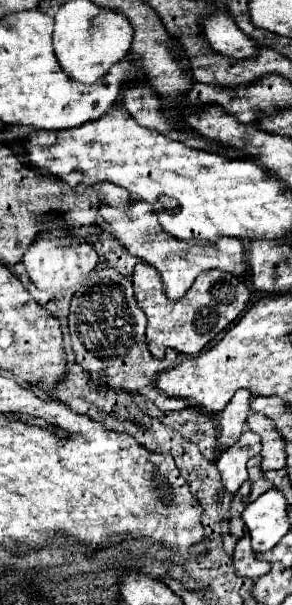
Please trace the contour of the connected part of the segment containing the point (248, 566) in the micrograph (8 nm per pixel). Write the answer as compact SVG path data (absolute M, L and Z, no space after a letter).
M244 535L236 543L236 549L234 549L234 555L232 555L232 565L236 569L236 575L242 575L242 577L248 577L248 579L254 579L254 581L258 577L262 577L264 573L268 573L270 567L272 567L270 563L256 559L256 555L250 549L248 535Z

